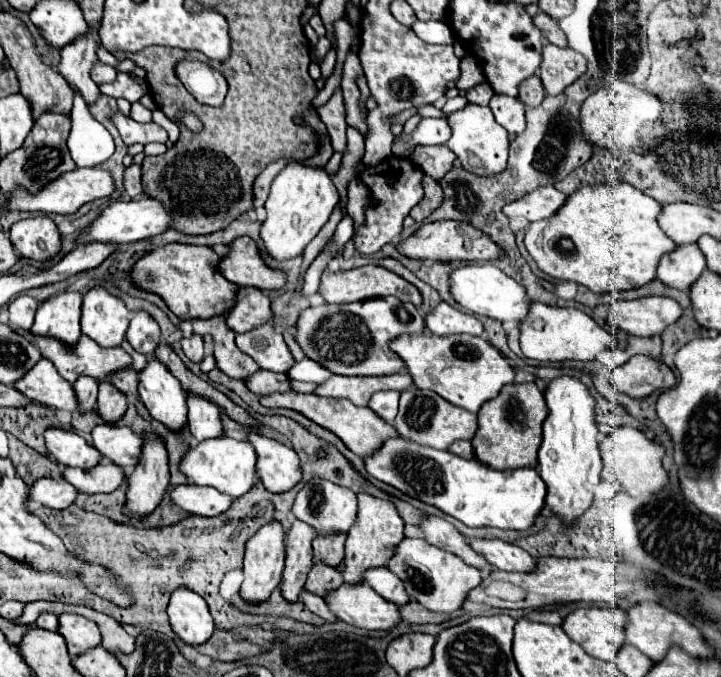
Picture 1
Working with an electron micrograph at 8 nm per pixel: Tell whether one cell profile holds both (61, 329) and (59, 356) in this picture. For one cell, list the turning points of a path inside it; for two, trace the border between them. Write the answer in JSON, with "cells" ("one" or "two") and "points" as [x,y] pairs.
{"cells":"two","points":[[29,330],[29,332],[32,332],[35,336],[49,336],[50,339],[59,340],[60,343],[65,344],[65,346],[68,348]]}

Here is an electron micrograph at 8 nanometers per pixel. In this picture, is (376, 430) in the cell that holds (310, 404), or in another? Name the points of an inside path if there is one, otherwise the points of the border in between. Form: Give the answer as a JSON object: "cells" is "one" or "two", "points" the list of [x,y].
{"cells":"one","points":[[342,427]]}

